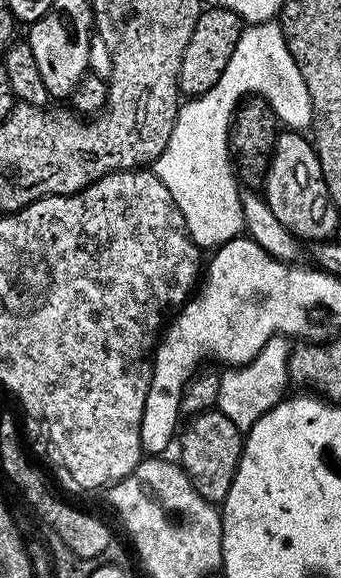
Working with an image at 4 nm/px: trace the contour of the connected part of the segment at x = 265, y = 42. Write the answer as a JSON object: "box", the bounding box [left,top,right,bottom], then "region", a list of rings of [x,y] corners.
{"box":[232,20,314,131],"region":[[[271,20],[263,24],[244,26],[232,53],[243,53],[246,56],[248,80],[278,79],[277,97],[270,96],[268,102],[282,126],[294,131],[305,131],[312,126],[314,115],[311,95],[307,91],[307,83],[303,83],[302,72],[286,45],[280,22]]]}

